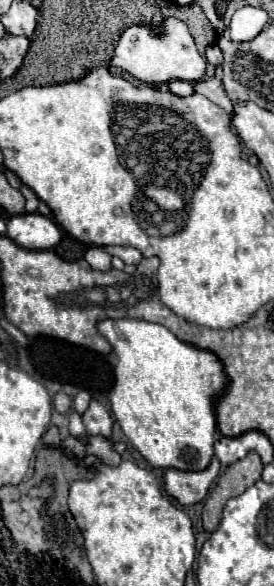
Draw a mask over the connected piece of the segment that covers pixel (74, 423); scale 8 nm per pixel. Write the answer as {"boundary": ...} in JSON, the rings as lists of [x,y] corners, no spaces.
{"boundary":[[[72,410],[70,412],[70,416],[68,416],[68,420],[70,420],[70,434],[72,436],[80,436],[80,438],[86,438],[86,430],[84,430],[84,426],[82,426],[82,420],[80,420],[80,414],[76,412],[76,410]]]}

